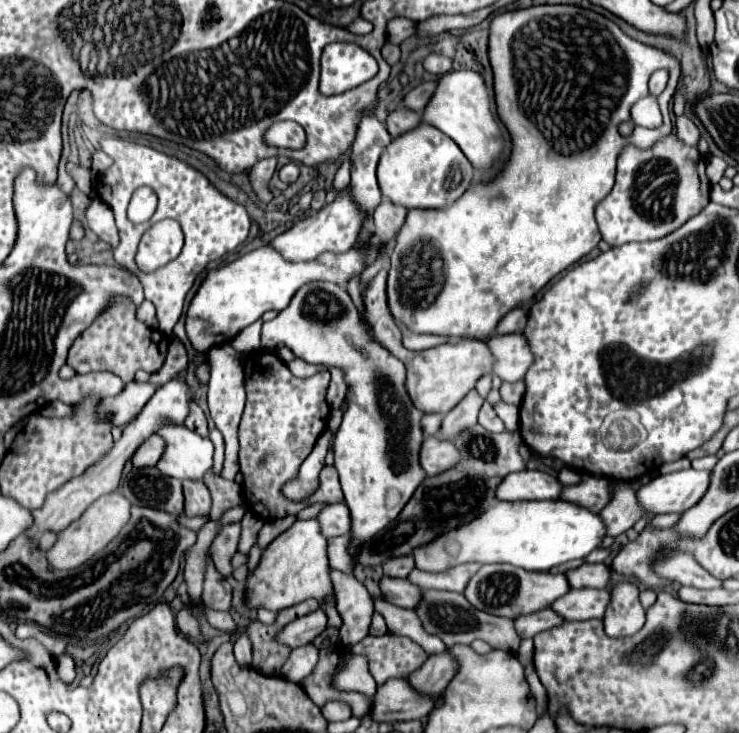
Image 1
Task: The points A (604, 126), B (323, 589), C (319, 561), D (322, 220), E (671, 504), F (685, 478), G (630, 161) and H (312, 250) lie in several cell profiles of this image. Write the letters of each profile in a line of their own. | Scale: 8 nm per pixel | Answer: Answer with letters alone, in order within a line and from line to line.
A
B C
D H
E F
G

